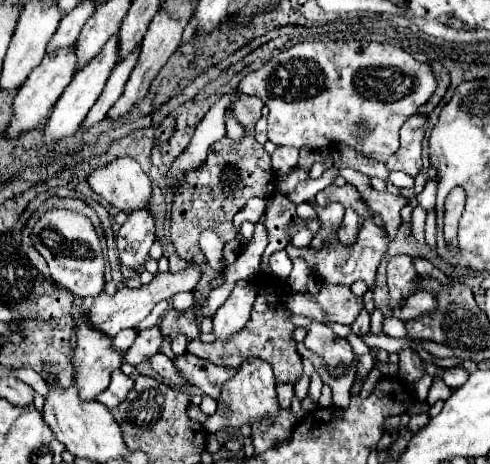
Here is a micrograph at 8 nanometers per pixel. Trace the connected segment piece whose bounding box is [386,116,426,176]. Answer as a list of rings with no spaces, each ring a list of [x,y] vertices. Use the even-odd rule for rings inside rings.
[[[412,116],[404,122],[400,130],[400,148],[390,160],[386,162],[388,170],[400,170],[410,176],[416,176],[422,170],[422,138],[426,130],[426,118],[422,116]]]

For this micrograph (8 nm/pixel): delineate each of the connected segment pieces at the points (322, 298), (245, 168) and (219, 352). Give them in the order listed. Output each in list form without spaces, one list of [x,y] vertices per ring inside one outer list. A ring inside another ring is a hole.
[[[322,284],[318,294],[312,292],[302,292],[308,300],[320,304],[320,308],[326,312],[330,322],[338,324],[352,324],[356,316],[360,314],[362,298],[354,296],[348,286],[338,286],[338,284]]]
[[[242,96],[234,102],[232,110],[238,122],[246,128],[246,138],[242,142],[232,142],[228,138],[218,140],[210,152],[206,162],[184,176],[184,182],[178,186],[172,202],[172,220],[170,220],[170,240],[176,248],[176,254],[190,264],[206,264],[206,256],[200,250],[200,234],[204,230],[214,230],[222,242],[230,242],[236,236],[232,228],[232,218],[246,206],[246,202],[254,196],[270,198],[276,188],[276,176],[270,168],[270,154],[264,150],[260,142],[254,138],[254,128],[258,118],[262,117],[262,100],[254,96]],[[232,168],[236,168],[238,178],[232,180]]]
[[[256,274],[258,278],[254,280],[258,296],[254,302],[254,310],[252,310],[252,320],[248,324],[248,328],[244,328],[244,332],[240,332],[240,336],[232,336],[232,340],[226,340],[224,344],[220,342],[212,342],[212,344],[204,344],[204,342],[196,342],[192,340],[192,348],[188,348],[188,352],[192,352],[194,356],[200,356],[204,360],[210,360],[216,366],[226,366],[226,368],[240,368],[246,360],[250,358],[260,358],[264,362],[268,362],[274,370],[276,382],[280,384],[296,384],[296,380],[302,376],[302,358],[296,350],[296,342],[292,338],[296,326],[292,322],[292,310],[286,306],[288,298],[288,290],[290,286],[282,280],[278,280],[272,274]]]

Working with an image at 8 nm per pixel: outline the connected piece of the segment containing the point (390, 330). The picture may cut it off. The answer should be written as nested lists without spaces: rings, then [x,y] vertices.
[[[384,318],[384,334],[388,336],[398,336],[398,338],[406,338],[408,332],[406,332],[406,326],[398,320],[398,318]]]

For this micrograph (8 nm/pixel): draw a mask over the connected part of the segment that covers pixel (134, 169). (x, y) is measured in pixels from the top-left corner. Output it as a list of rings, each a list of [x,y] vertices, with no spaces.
[[[118,158],[106,168],[90,174],[88,184],[122,212],[148,208],[152,202],[152,186],[140,164],[132,158]]]

